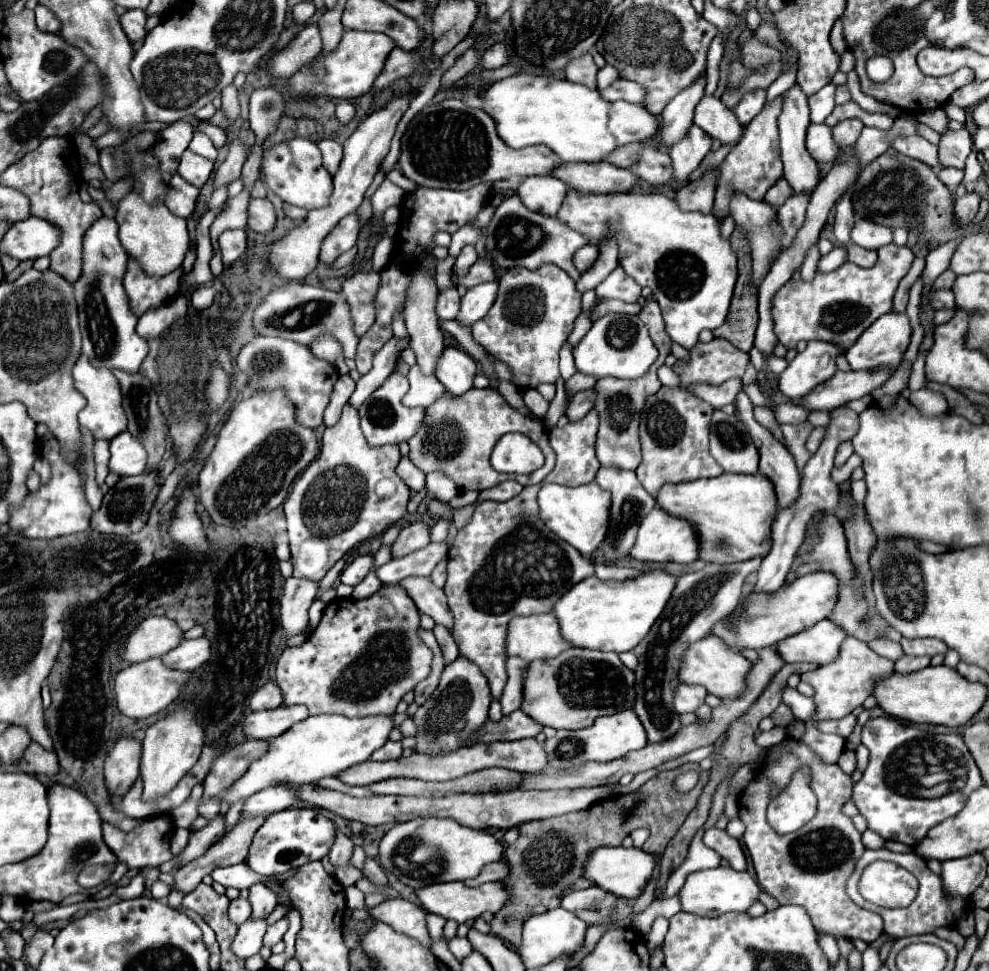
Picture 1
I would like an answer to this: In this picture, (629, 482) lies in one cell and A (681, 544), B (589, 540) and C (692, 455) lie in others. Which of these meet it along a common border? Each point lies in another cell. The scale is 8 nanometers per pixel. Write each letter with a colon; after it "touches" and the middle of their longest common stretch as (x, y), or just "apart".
A: touches (638, 529)
B: touches (608, 510)
C: touches (642, 486)

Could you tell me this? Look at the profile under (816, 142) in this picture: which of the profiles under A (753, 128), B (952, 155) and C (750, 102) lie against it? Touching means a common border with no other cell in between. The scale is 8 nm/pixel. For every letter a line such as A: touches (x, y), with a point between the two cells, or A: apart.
A: apart
B: apart
C: apart

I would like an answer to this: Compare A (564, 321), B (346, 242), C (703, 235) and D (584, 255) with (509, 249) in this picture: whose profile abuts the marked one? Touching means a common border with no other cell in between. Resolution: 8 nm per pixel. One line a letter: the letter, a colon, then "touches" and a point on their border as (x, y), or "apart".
A: touches (540, 266)
B: apart
C: touches (572, 228)
D: touches (572, 259)

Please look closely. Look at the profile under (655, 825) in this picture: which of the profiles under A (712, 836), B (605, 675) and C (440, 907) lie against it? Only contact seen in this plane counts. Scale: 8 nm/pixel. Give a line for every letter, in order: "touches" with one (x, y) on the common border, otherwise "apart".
A: apart
B: apart
C: touches (507, 896)

